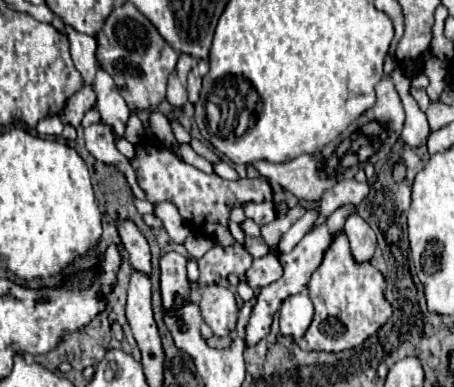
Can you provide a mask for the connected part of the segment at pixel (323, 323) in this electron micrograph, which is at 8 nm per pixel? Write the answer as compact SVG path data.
M338 232L332 238L322 264L316 268L308 282L310 300L316 312L298 346L302 350L318 352L342 352L360 346L368 336L376 334L392 316L392 306L388 304L384 290L386 280L382 272L378 272L370 262L356 264L348 248L346 232Z

